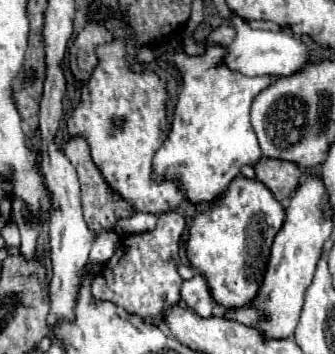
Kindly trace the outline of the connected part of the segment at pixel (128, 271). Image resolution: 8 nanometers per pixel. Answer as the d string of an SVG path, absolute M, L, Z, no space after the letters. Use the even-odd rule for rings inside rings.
M176 211L162 213L154 231L146 235L128 235L114 257L104 265L92 281L92 297L120 305L128 315L138 315L148 325L164 323L164 311L180 305L180 289L184 279L178 275L180 237L184 233L184 217Z

